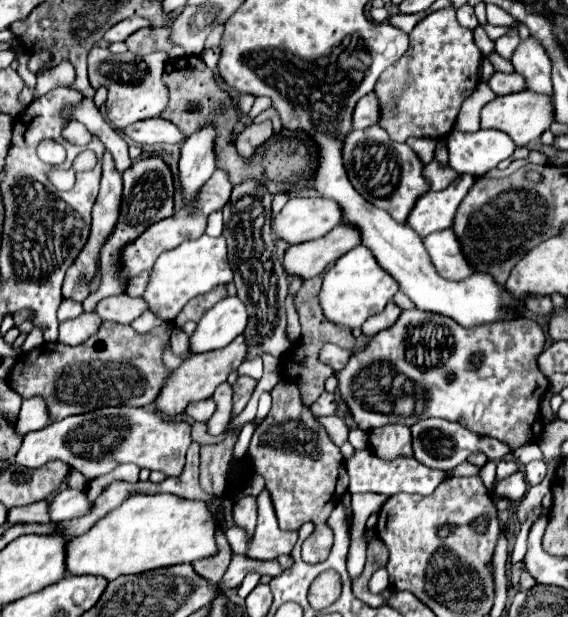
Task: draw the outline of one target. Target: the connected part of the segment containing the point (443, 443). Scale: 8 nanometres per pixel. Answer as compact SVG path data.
M440 418L418 420L410 430L414 436L412 450L414 450L416 460L428 468L436 468L436 470L444 470L444 472L454 470L460 462L468 460L468 456L474 452L484 452L490 460L500 460L510 452L510 446L506 442L500 442L490 436L480 436L476 432L470 432L468 428L462 428L456 422L448 422L448 420L440 420Z

